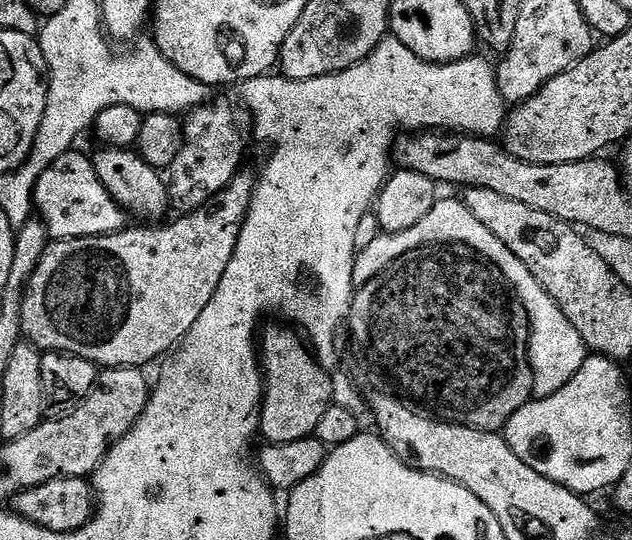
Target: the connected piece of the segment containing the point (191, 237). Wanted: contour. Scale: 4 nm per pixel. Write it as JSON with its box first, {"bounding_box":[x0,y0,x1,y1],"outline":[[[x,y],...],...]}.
{"bounding_box":[22,169,257,368],"outline":[[[241,169],[232,183],[199,211],[181,214],[169,227],[146,225],[137,231],[125,229],[109,235],[49,242],[34,277],[30,277],[22,301],[24,339],[41,352],[62,351],[96,364],[97,368],[147,368],[147,363],[167,356],[198,321],[202,309],[210,305],[230,257],[238,245],[244,219],[252,204],[257,176]]]}

